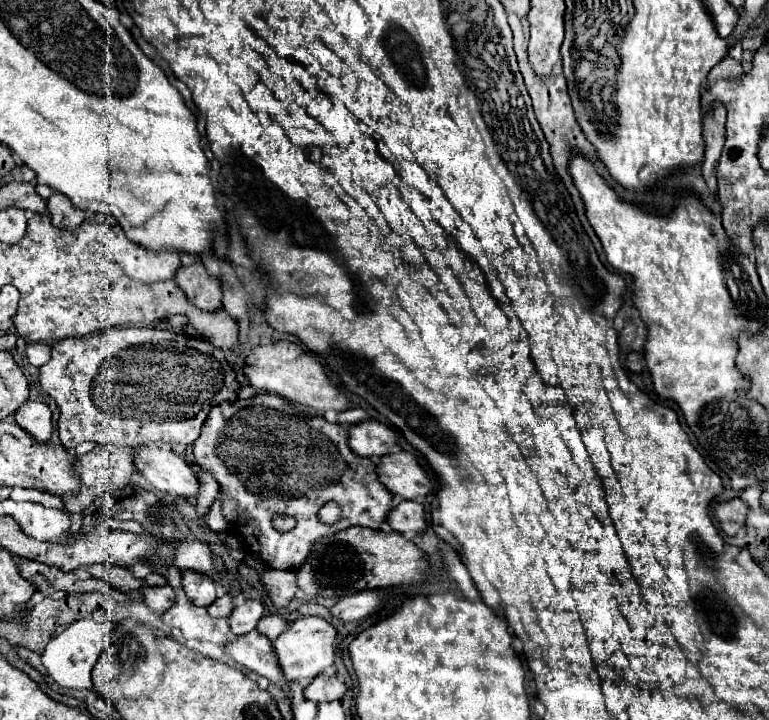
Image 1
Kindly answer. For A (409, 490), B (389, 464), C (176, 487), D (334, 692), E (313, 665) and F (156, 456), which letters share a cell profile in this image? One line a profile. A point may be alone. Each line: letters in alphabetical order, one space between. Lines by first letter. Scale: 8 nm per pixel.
A B
C F
D
E

